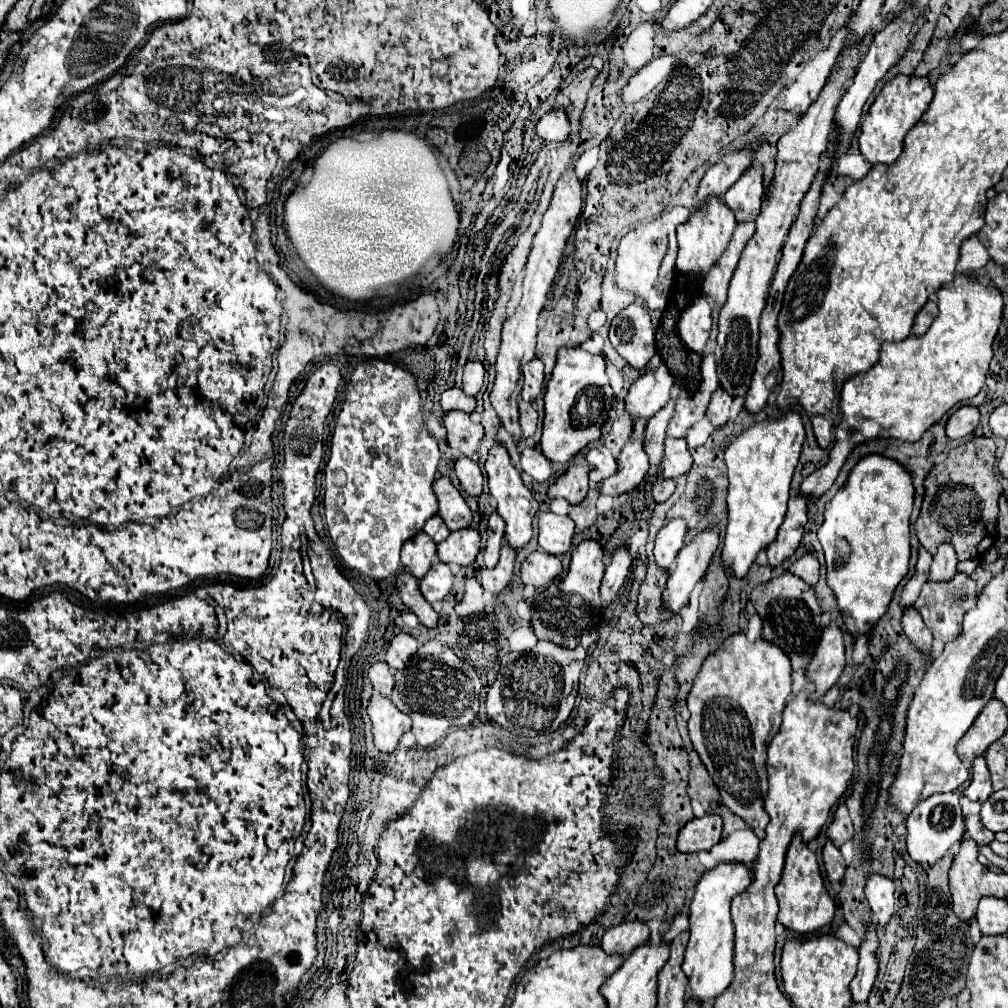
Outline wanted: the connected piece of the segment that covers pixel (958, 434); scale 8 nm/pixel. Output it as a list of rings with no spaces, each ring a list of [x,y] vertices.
[[[963,406],[957,412],[951,414],[949,422],[947,422],[947,436],[949,438],[965,438],[969,434],[975,432],[977,424],[979,424],[979,408],[975,406]]]

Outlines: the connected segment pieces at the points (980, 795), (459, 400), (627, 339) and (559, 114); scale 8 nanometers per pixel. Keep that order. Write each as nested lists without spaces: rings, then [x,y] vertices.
[[[979,756],[973,762],[971,784],[963,790],[963,794],[973,802],[983,802],[983,800],[987,800],[987,796],[991,792],[993,790],[991,790],[991,778],[989,778],[989,768],[987,768],[987,762],[985,762],[985,756]]]
[[[449,388],[441,394],[441,406],[445,412],[449,410],[463,410],[463,412],[473,412],[475,410],[475,398],[465,396],[459,388]]]
[[[629,304],[611,322],[609,340],[613,348],[635,368],[643,366],[655,356],[655,330],[647,308],[641,304]]]
[[[553,110],[549,114],[545,114],[537,126],[535,126],[535,132],[541,140],[545,142],[561,142],[561,140],[567,140],[569,136],[569,120],[565,116],[563,110]]]

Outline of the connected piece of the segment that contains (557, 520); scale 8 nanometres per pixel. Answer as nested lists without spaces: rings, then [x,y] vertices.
[[[553,512],[539,514],[539,546],[553,554],[563,556],[571,548],[573,520],[569,516],[557,516]]]

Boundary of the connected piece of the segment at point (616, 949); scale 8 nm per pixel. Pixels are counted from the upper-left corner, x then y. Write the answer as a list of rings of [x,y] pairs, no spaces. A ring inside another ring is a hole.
[[[621,922],[607,930],[607,934],[601,940],[601,948],[607,954],[617,956],[629,956],[633,948],[647,942],[649,928],[643,922]]]

